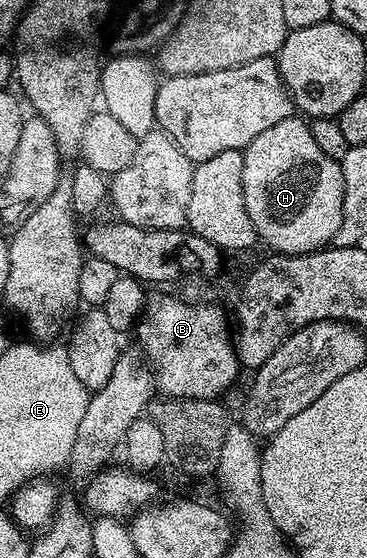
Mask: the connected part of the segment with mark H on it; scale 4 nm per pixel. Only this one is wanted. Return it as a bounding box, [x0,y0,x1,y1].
[242,118,344,256]

